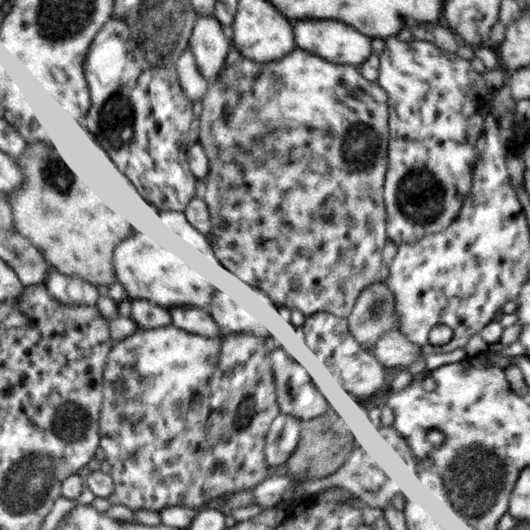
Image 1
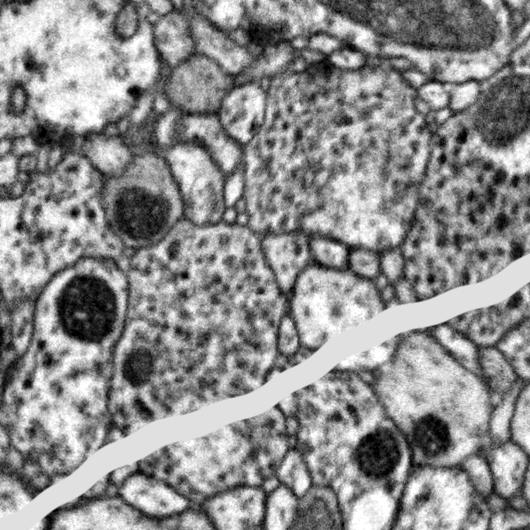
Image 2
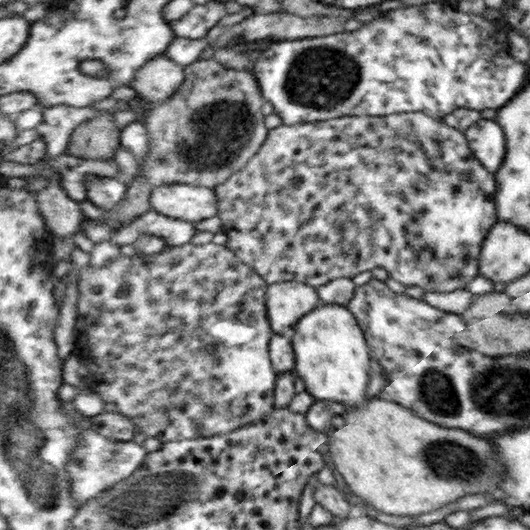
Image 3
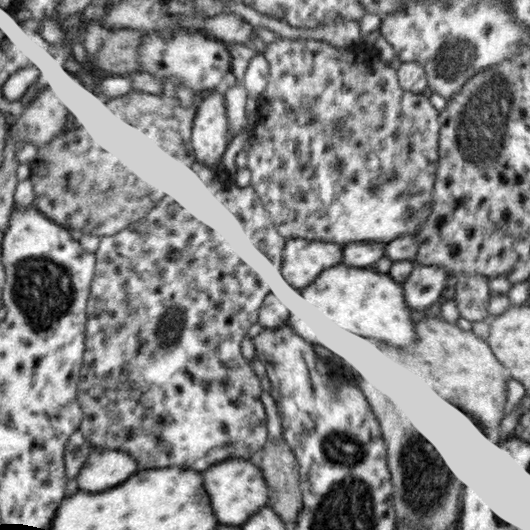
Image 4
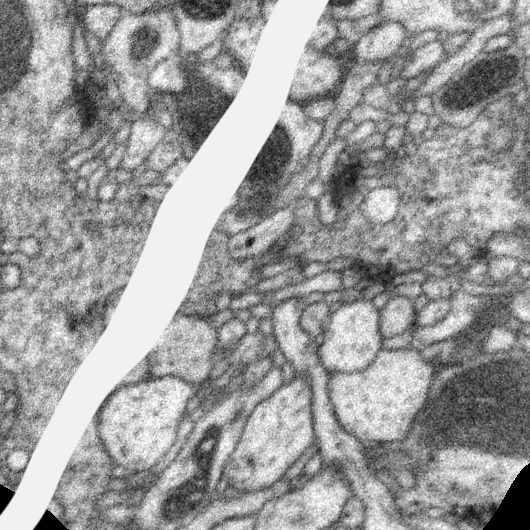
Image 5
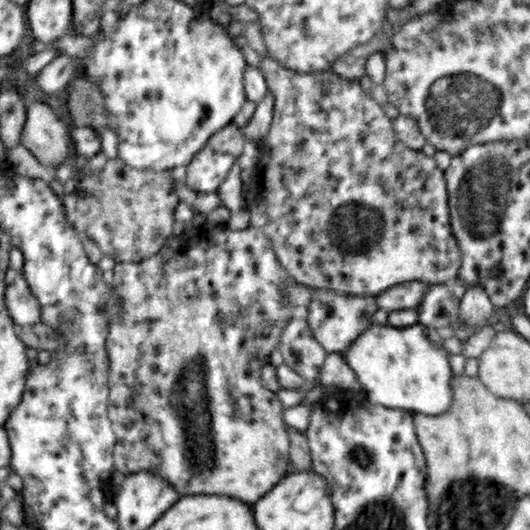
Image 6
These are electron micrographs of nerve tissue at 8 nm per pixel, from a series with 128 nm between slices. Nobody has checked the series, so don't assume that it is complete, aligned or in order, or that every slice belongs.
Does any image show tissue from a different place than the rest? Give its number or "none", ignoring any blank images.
5

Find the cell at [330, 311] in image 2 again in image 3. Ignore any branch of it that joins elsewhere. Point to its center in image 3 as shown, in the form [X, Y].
[330, 356]

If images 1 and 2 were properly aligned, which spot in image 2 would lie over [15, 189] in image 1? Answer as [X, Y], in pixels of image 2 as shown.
[470, 420]

